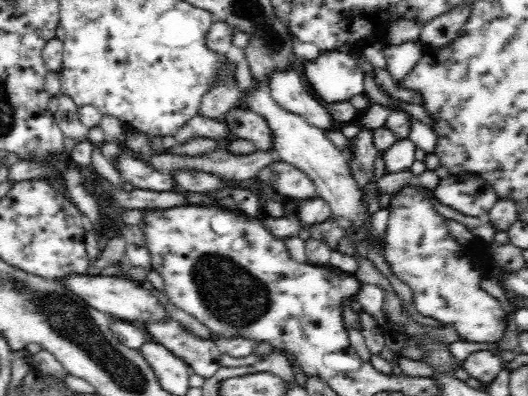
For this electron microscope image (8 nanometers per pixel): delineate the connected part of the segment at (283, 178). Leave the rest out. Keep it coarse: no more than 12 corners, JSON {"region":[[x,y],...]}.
{"region":[[279,159],[256,178],[288,198],[317,195],[306,173]]}

